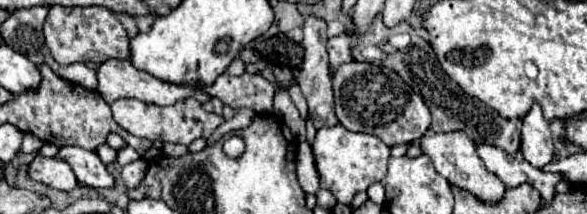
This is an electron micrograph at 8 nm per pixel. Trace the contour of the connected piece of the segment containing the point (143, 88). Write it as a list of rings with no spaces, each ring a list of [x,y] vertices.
[[[108,59],[108,61],[100,63],[98,69],[96,69],[96,75],[98,75],[98,93],[104,97],[106,103],[114,103],[114,101],[126,97],[136,98],[144,103],[152,103],[152,105],[174,105],[180,99],[194,97],[194,99],[198,99],[204,105],[204,101],[210,101],[212,99],[200,87],[194,89],[194,87],[184,87],[184,85],[164,83],[164,81],[152,77],[150,73],[138,71],[130,61],[122,61],[122,59]]]

